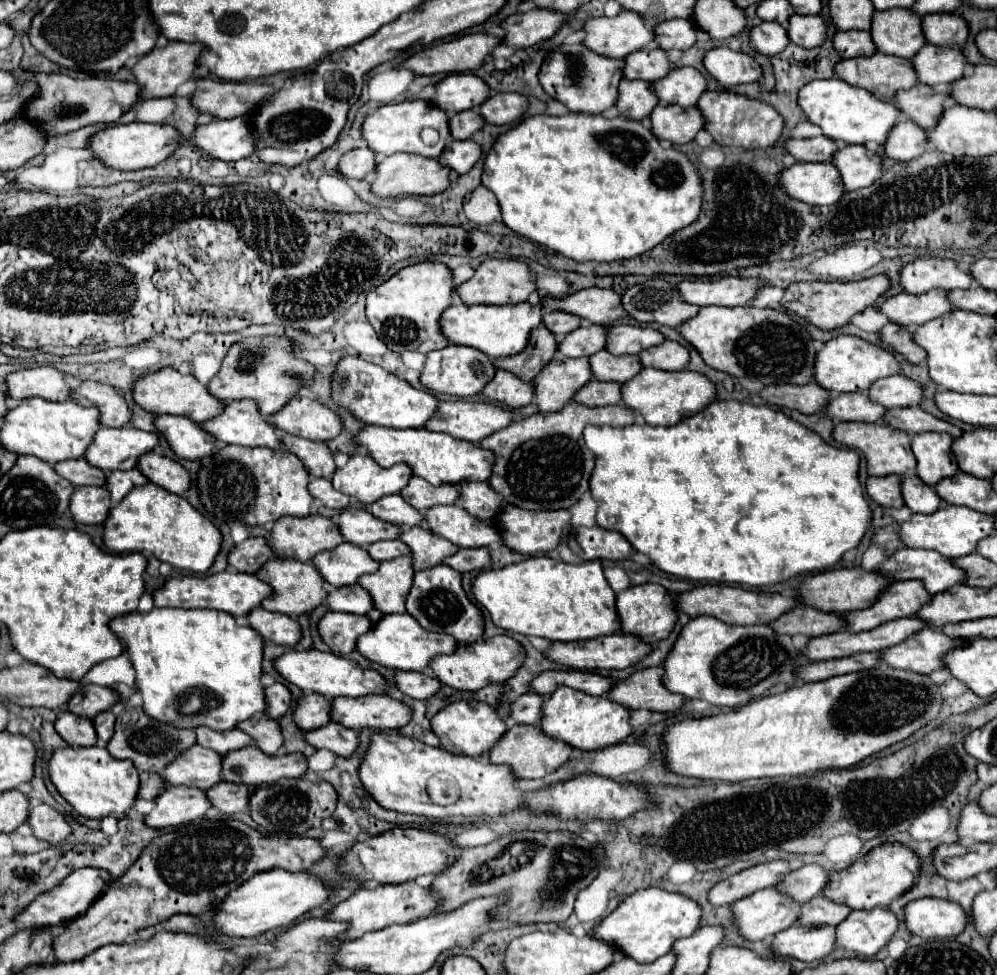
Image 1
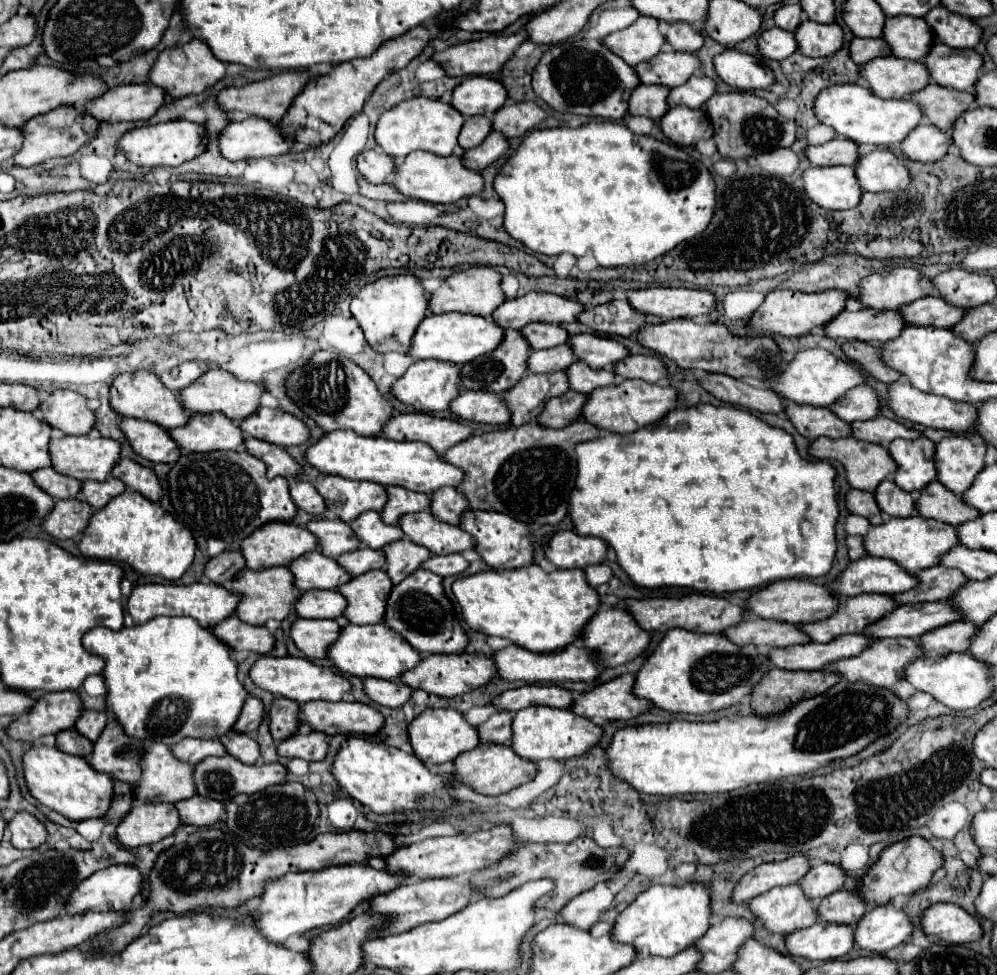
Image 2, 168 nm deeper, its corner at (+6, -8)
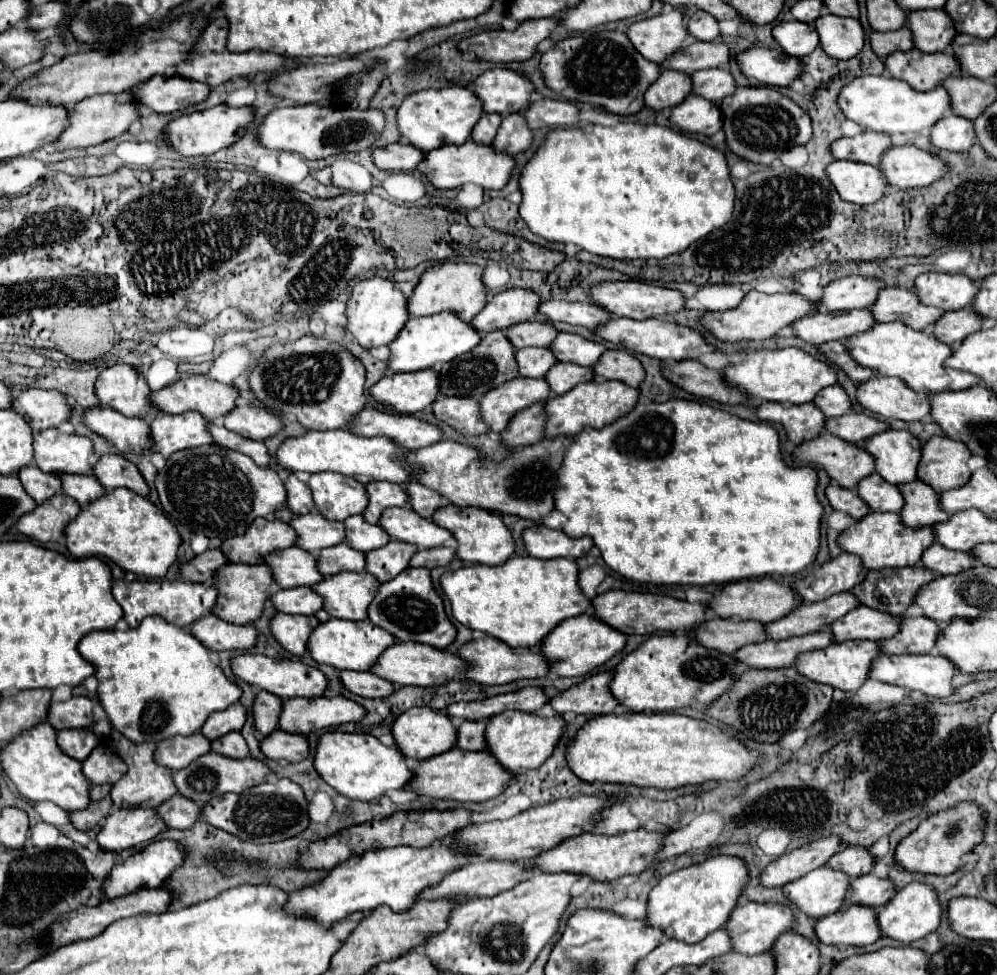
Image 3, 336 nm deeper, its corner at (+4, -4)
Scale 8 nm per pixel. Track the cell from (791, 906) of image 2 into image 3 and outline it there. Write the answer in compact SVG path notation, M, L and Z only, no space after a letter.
M826 866L782 886L784 896L792 906L810 918L822 918L836 912L846 898L850 878Z

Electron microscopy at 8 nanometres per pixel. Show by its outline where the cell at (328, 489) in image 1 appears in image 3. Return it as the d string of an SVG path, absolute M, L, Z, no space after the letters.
M294 474L288 476L286 490L288 490L288 508L294 514L306 514L306 512L310 512L314 508L312 492L310 492L308 484L298 480L298 476L294 476Z

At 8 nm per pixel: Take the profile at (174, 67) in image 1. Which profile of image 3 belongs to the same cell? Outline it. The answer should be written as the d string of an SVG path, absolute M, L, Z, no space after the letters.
M220 16L216 22L210 22L204 32L200 34L200 38L196 40L196 44L192 46L190 50L190 56L188 60L180 62L174 66L174 74L176 76L182 76L186 80L196 80L196 82L202 82L202 84L208 84L210 88L214 86L220 86L224 82L228 82L230 78L234 76L240 76L240 78L248 78L248 76L254 76L256 72L274 72L274 70L280 70L284 60L286 58L280 58L280 56L270 56L266 52L242 52L242 54L230 54L226 50L226 20Z

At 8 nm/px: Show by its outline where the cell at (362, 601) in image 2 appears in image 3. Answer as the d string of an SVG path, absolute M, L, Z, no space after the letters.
M340 572L324 578L314 588L326 598L326 612L332 618L366 620L368 606L380 582L368 572Z

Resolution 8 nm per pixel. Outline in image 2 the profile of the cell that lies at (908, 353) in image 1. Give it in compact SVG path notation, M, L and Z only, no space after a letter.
M852 340L852 342L844 342L842 344L842 352L846 354L846 358L858 362L870 376L874 376L876 380L884 382L884 384L892 384L900 378L900 374L892 368L888 368L878 354L878 346L860 342L860 340Z

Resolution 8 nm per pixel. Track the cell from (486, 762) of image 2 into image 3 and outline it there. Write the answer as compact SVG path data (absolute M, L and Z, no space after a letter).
M452 748L444 754L438 754L436 758L420 762L418 770L414 772L414 780L410 784L414 786L416 794L430 798L448 798L458 802L486 802L500 796L512 778L514 774L502 768L502 764L498 764L498 760L494 760L494 756L488 750L466 752L460 748Z

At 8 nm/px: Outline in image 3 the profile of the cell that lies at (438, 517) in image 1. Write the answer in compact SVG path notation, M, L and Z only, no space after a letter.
M386 508L386 512L382 512L380 526L390 534L390 538L408 544L426 542L426 544L416 544L420 550L434 546L456 546L454 534L450 530L440 528L430 518L414 514L412 508Z

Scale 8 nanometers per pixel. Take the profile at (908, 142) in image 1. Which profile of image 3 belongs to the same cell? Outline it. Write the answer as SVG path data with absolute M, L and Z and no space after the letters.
M944 116L932 128L930 142L938 150L964 152L974 144L974 124L970 120L962 120L960 116Z

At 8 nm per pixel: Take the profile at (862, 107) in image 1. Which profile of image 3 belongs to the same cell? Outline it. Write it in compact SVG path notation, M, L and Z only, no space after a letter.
M862 76L846 84L838 94L838 108L842 114L874 132L884 134L910 134L924 128L932 128L950 110L948 92L944 88L934 88L928 92L910 90L906 82L888 76Z

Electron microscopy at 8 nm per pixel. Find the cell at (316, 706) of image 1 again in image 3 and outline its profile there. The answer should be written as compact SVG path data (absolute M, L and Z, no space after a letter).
M260 690L254 700L254 722L260 736L268 736L278 730L278 720L282 712L282 700L270 692Z

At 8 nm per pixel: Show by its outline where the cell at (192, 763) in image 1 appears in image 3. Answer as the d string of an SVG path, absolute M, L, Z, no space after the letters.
M116 730L110 732L108 740L110 746L118 748L118 754L122 756L122 760L128 764L128 772L126 776L122 776L122 780L118 780L118 784L112 786L112 800L116 806L160 806L164 800L168 800L170 796L178 794L178 788L172 780L172 770L160 766L154 760L154 752L156 752L156 744L154 742L142 742L136 744L132 740L128 740L126 736L120 736Z

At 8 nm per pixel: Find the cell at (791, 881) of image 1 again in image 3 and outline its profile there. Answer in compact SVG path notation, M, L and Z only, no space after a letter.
M846 846L840 852L836 852L826 862L826 866L832 868L832 870L838 870L838 872L844 872L850 878L858 878L858 876L864 876L864 874L868 874L872 870L874 860L868 856L866 848Z

